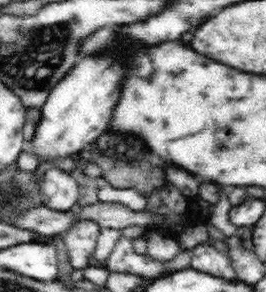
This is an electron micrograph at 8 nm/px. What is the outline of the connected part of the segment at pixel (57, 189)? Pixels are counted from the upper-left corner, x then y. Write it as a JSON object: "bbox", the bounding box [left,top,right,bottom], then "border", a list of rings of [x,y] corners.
{"bbox":[38,168,78,212],"border":[[[51,168],[38,182],[42,205],[55,212],[70,212],[78,203],[78,182],[62,169]]]}

